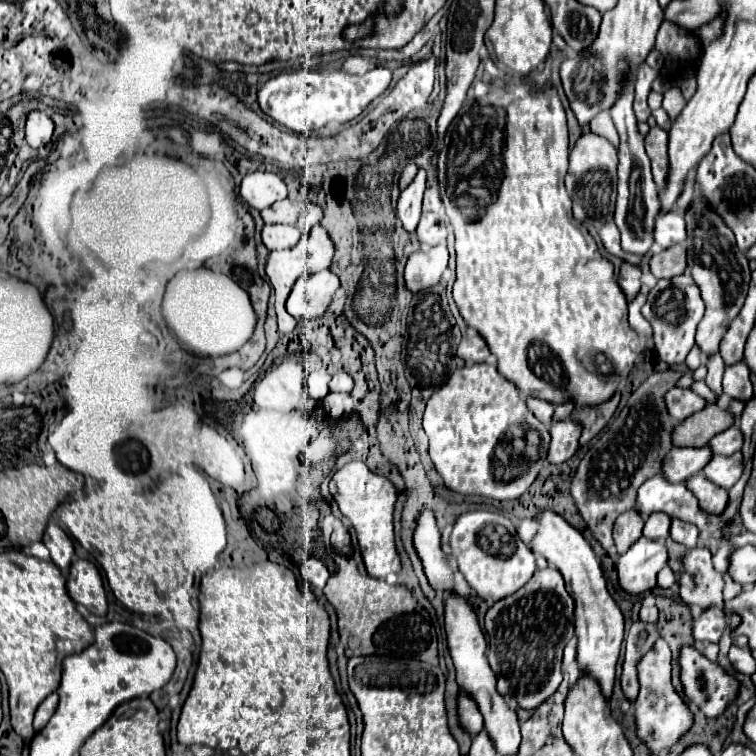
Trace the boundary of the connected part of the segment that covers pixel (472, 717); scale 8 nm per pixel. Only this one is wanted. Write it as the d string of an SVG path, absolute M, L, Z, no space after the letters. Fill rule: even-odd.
M462 687L458 689L458 719L464 731L470 735L476 735L478 731L484 729L482 713L478 711L478 705L472 701L470 693L466 693Z

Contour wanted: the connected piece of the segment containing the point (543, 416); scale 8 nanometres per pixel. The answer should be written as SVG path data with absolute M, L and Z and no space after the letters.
M528 397L526 399L528 409L544 423L544 425L552 425L552 415L554 415L554 405L550 405L548 401L536 399L536 397Z

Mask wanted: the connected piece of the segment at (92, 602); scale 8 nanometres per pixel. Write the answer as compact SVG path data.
M76 559L70 567L68 575L68 593L76 603L82 603L94 615L106 615L106 591L102 583L102 575L94 563L88 559Z

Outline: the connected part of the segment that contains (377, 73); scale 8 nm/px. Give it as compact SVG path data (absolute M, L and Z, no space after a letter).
M376 67L364 75L350 75L344 71L318 73L318 71L292 71L280 73L266 81L260 89L260 107L280 125L286 125L292 131L312 133L326 123L338 121L346 123L358 117L370 101L386 91L390 85L392 73L386 67Z

